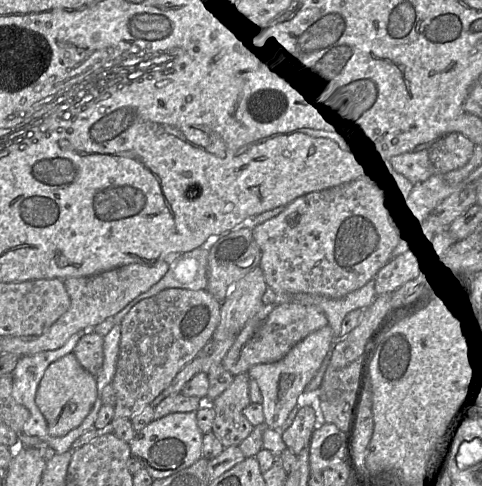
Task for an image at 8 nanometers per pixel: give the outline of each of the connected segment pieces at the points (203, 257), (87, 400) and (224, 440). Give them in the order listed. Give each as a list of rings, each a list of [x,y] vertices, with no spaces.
[[[197,248],[174,256],[169,260],[169,268],[166,274],[156,284],[134,298],[111,318],[115,323],[121,323],[123,317],[135,304],[168,288],[205,290],[208,284],[207,264],[208,250],[205,248]]]
[[[70,352],[47,367],[39,383],[35,402],[47,422],[49,435],[62,437],[83,422],[97,397],[96,377],[87,372]]]
[[[248,373],[234,376],[231,385],[210,403],[215,412],[212,432],[224,448],[239,446],[254,428],[244,416],[244,409],[251,403],[249,396],[249,378]]]

